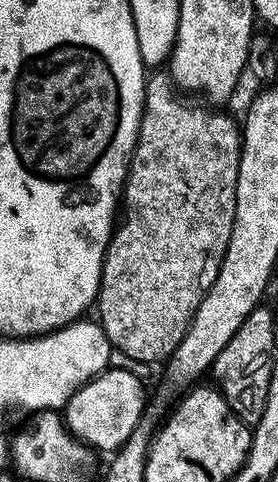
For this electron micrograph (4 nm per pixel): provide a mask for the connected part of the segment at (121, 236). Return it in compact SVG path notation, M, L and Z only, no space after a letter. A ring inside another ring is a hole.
M156 69L147 76L144 84L144 112L140 118L140 132L136 138L136 148L132 150L132 161L128 165L128 178L124 180L122 188L122 214L115 224L112 235L108 238L108 248L104 254L104 268L100 270L100 294L94 304L94 311L100 314L98 322L113 348L119 354L121 351L126 358L133 359L136 363L158 362L157 364L159 364L161 361L167 360L168 356L174 353L174 349L178 349L198 305L204 300L206 290L204 271L209 271L209 273L219 271L234 225L241 128L238 126L237 120L235 123L230 116L220 112L223 110L213 109L208 105L195 107L194 104L187 103L183 98L187 99L173 83L171 74L167 70Z

